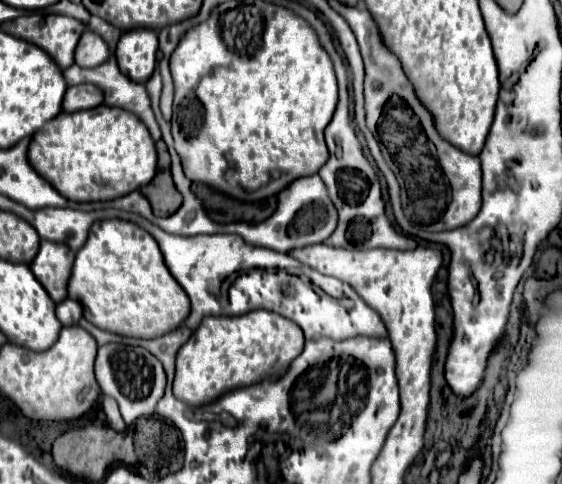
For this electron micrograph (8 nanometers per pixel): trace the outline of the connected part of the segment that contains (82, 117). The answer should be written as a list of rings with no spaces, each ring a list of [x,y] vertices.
[[[108,105],[58,115],[36,131],[28,151],[30,165],[72,201],[108,201],[140,189],[154,177],[158,161],[148,127],[134,113]]]

